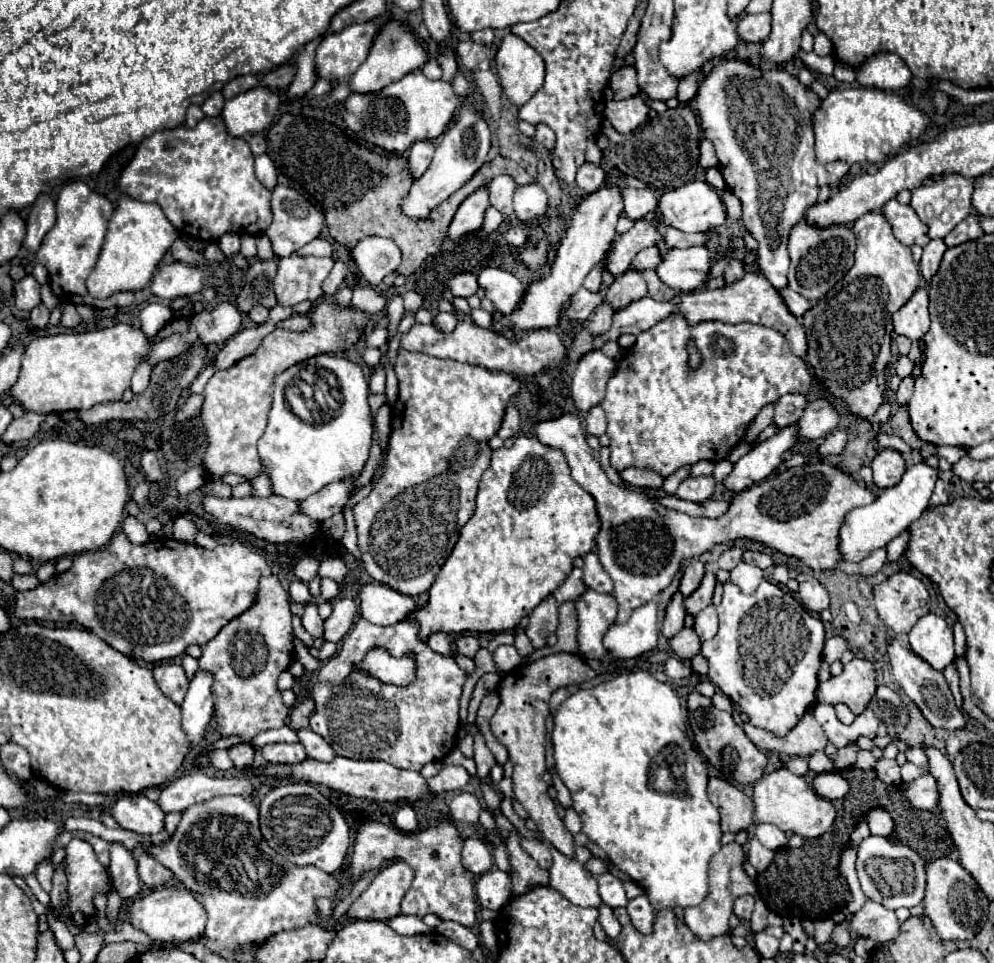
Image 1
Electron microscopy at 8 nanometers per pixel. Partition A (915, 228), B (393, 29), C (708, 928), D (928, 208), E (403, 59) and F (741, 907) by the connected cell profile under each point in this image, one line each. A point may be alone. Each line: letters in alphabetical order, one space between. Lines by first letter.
A
B E
C
D
F

